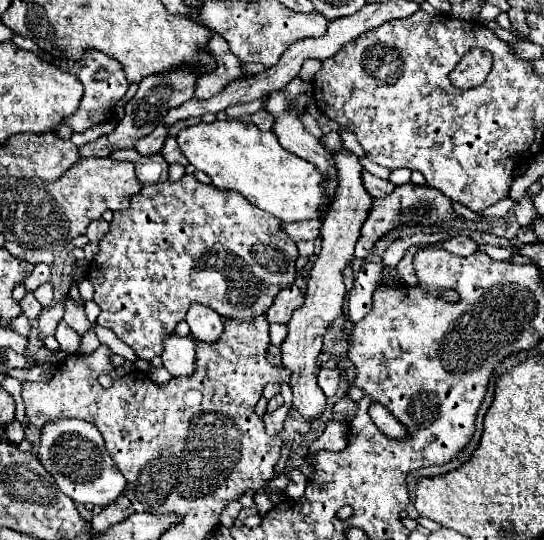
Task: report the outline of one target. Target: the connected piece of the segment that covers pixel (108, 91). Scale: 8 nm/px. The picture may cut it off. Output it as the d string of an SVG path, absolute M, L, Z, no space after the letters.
M87 52L87 56L79 62L79 67L73 69L71 72L83 84L84 94L83 100L79 104L79 110L73 116L69 116L63 124L71 126L75 132L85 132L87 128L91 128L95 124L101 124L101 122L105 122L105 120L111 118L111 114L113 114L111 108L127 92L129 84L125 80L125 74L121 70L119 62L115 62L113 58L109 58L103 52Z

